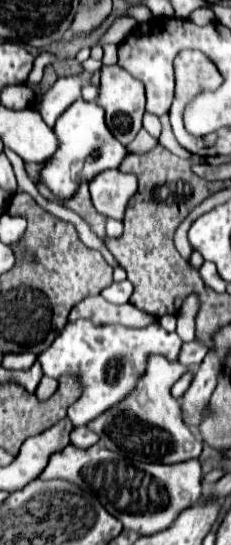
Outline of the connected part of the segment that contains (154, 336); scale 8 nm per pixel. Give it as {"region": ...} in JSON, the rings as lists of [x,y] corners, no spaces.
{"region":[[[77,319],[65,325],[61,335],[57,335],[53,345],[43,351],[37,361],[41,363],[43,375],[53,379],[65,373],[81,375],[81,381],[85,383],[83,393],[67,411],[73,427],[81,427],[131,395],[133,387],[137,387],[137,379],[145,373],[149,355],[165,355],[169,361],[179,361],[181,345],[181,337],[165,331],[159,323],[153,323],[147,329],[129,329],[121,325],[93,325],[89,319]]]}

